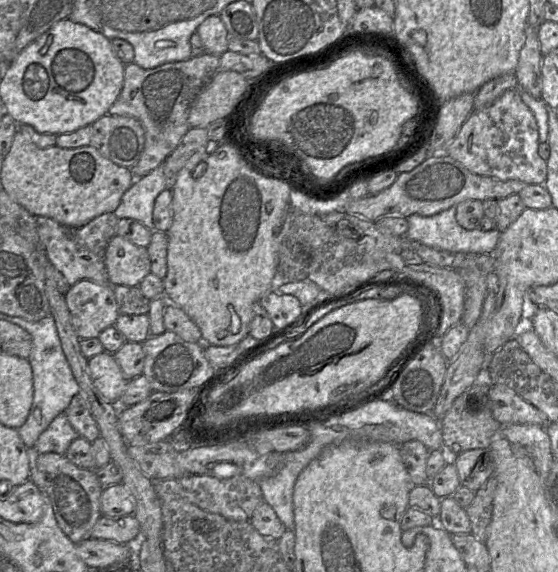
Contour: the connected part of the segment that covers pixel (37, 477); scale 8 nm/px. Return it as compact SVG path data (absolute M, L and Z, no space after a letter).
M65 412L58 415L41 433L35 446L27 449L30 477L44 494L44 478L37 468L39 454L53 452L64 455L73 440L79 437L70 424Z

